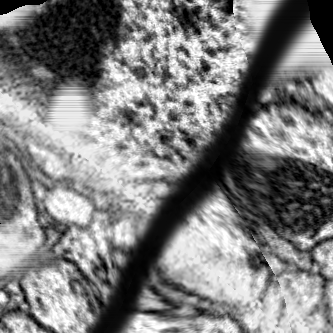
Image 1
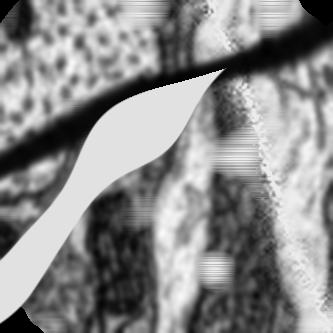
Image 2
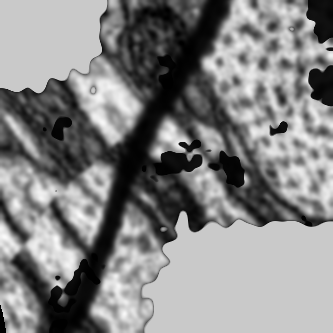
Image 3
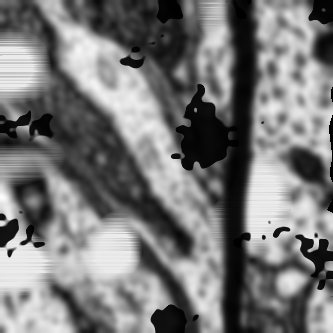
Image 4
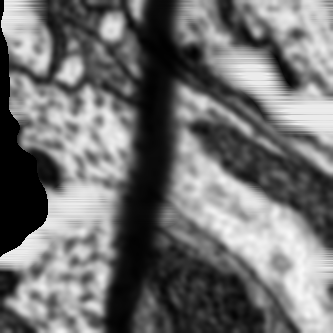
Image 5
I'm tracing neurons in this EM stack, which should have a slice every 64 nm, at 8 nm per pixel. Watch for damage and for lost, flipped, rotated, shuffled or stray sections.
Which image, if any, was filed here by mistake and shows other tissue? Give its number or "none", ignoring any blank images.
1

